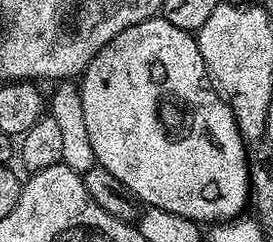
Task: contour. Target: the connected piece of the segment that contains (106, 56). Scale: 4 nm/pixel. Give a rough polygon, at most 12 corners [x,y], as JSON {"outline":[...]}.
{"outline":[[189,31],[118,32],[78,83],[95,165],[197,224],[250,202]]}

